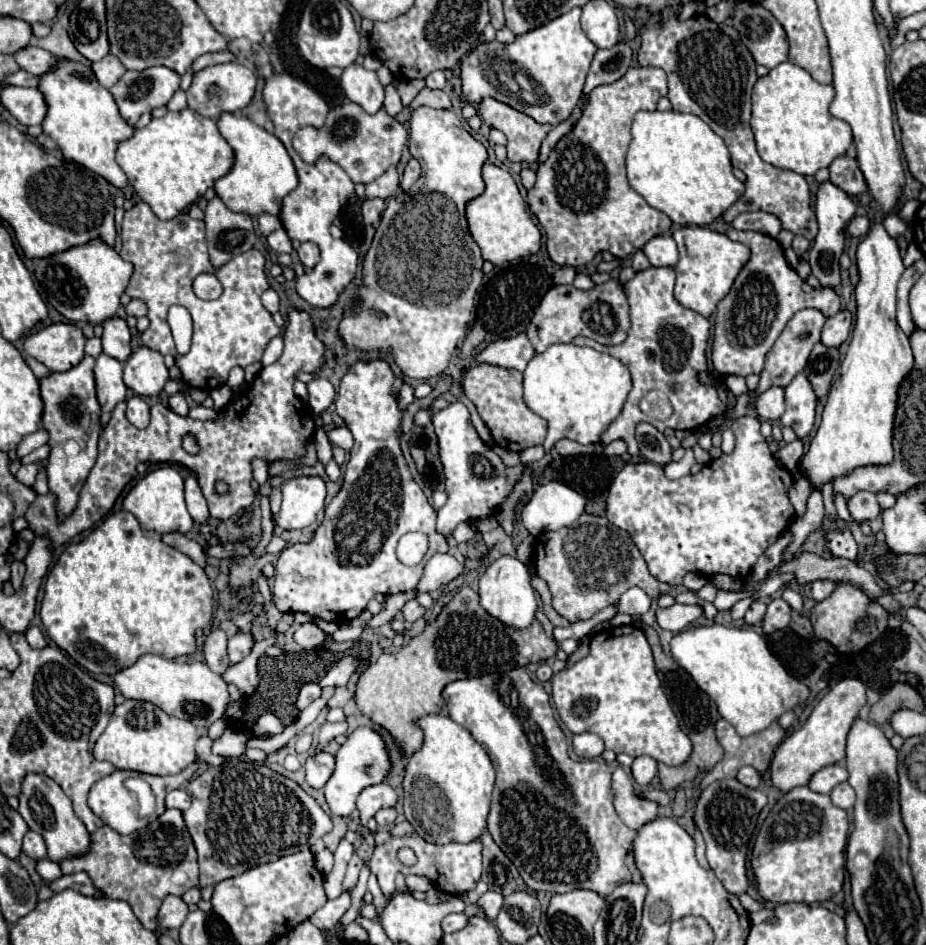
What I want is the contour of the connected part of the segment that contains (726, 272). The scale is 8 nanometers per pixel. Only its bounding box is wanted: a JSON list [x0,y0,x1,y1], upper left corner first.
[673,225,749,317]

